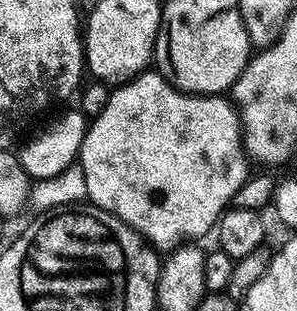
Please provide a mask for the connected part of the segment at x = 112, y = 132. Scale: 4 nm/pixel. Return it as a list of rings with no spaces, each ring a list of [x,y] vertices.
[[[157,71],[140,73],[131,81],[112,88],[109,103],[105,103],[105,111],[97,115],[87,126],[87,134],[79,152],[77,163],[83,168],[87,201],[99,209],[109,211],[117,219],[121,219],[133,231],[143,236],[148,245],[159,251],[174,251],[180,245],[198,242],[207,232],[214,230],[219,223],[219,217],[224,209],[232,204],[238,189],[248,181],[249,158],[243,148],[243,136],[239,124],[239,116],[232,102],[223,95],[196,95],[194,93],[180,93]]]

